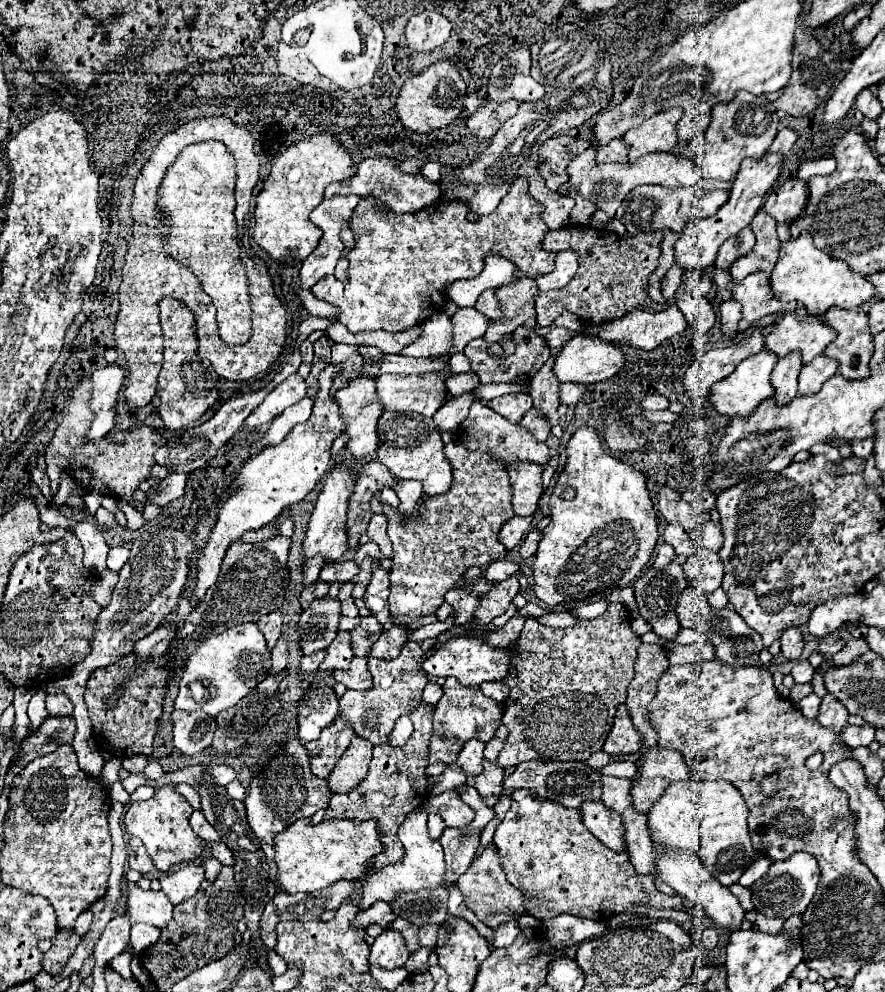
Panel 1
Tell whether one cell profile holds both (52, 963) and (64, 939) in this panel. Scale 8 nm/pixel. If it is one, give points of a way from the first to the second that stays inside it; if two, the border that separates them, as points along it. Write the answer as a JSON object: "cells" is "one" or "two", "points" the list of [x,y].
{"cells":"one","points":[[58,951]]}

